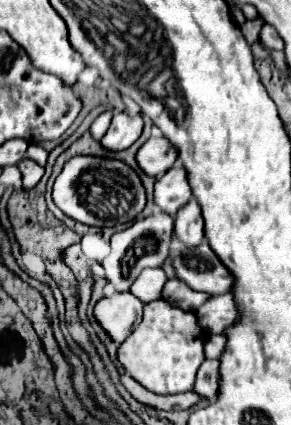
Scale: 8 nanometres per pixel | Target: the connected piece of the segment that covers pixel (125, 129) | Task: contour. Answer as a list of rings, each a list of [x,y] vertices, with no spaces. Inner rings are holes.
[[[126,112],[114,114],[112,124],[102,138],[102,146],[108,150],[126,150],[142,134],[142,116],[128,116]]]

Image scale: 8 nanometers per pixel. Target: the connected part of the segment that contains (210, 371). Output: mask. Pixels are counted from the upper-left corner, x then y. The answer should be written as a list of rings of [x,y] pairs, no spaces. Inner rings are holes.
[[[204,360],[200,372],[196,374],[194,392],[200,396],[200,402],[214,402],[218,396],[218,360]]]

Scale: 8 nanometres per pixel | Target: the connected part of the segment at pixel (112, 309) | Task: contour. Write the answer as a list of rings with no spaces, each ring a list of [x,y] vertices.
[[[122,292],[110,298],[102,298],[94,306],[94,318],[116,344],[122,344],[140,322],[142,308],[144,304],[136,296]]]

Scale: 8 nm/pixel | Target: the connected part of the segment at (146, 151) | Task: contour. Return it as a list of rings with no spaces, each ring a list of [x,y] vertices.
[[[164,136],[162,138],[150,138],[136,154],[140,168],[150,176],[164,174],[168,168],[172,168],[176,158],[178,158],[176,148]]]

